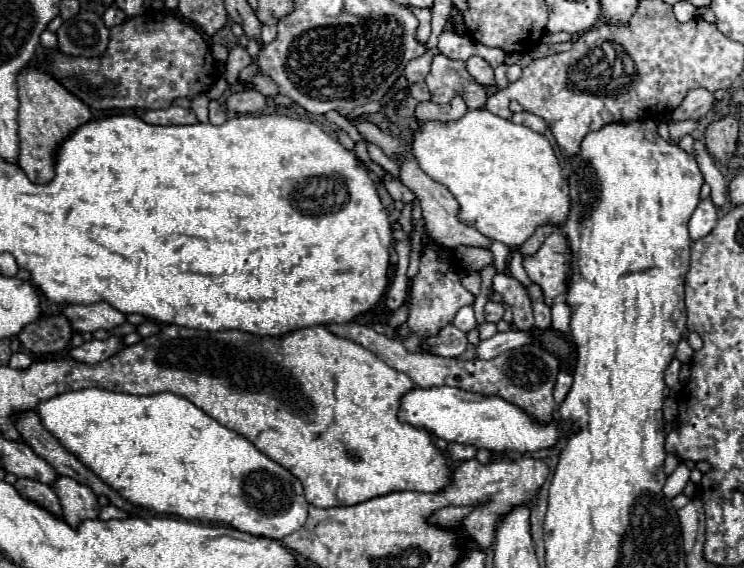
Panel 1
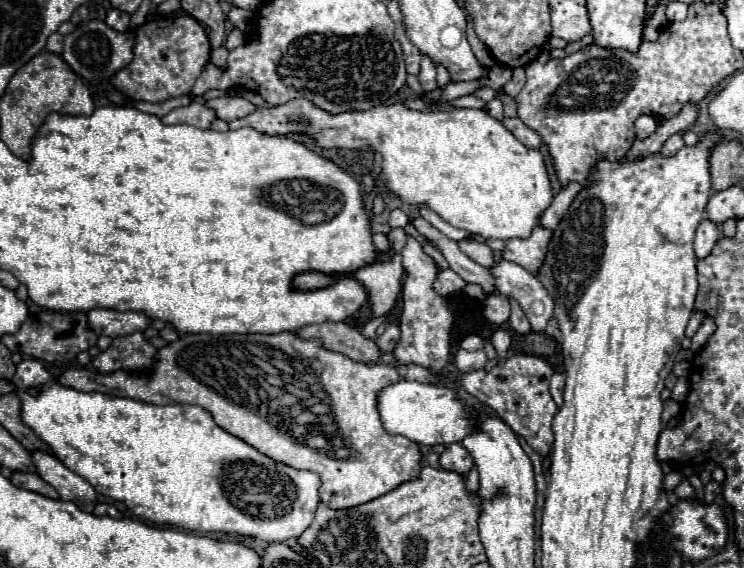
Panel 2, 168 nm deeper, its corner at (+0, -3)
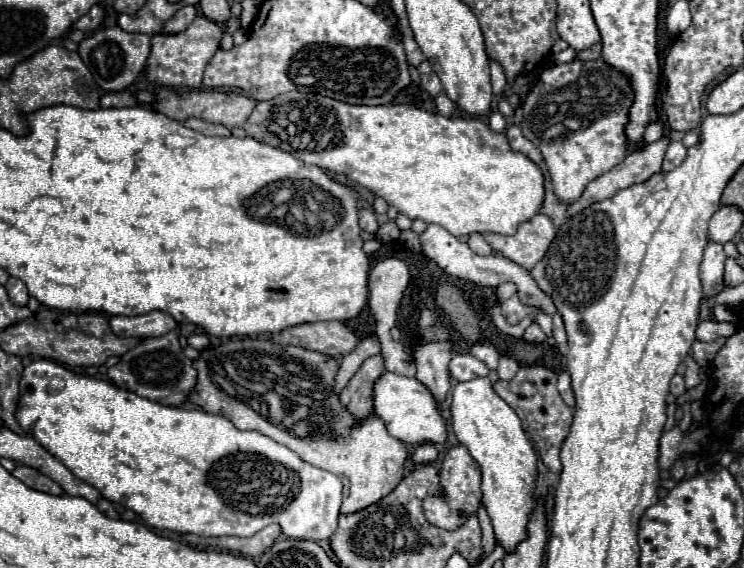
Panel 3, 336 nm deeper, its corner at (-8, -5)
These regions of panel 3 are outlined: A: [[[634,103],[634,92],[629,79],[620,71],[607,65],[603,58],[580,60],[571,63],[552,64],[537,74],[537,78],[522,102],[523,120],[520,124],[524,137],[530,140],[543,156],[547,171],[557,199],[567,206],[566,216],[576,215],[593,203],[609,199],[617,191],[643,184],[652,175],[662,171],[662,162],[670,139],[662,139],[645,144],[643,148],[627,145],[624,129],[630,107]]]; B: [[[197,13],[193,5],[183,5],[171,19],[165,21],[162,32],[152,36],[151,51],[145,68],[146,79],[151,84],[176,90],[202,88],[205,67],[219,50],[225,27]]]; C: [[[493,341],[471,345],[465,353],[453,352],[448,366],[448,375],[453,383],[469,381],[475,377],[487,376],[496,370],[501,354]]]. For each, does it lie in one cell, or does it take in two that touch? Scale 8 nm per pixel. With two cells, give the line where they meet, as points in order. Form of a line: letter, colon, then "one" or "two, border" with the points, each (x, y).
A: two, border (633, 149), (620, 162), (590, 182), (579, 197), (567, 206)
B: two, border (197, 14), (184, 30), (174, 34), (161, 32)
C: two, border (468, 350), (479, 359), (489, 371)

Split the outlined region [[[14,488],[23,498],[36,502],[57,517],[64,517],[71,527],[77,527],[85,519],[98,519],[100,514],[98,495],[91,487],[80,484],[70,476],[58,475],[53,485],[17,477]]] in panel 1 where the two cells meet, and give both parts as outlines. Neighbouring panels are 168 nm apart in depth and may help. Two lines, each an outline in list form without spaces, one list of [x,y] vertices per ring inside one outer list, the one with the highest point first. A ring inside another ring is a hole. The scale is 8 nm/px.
[[[58,475],[52,488],[61,501],[62,517],[71,527],[77,527],[85,519],[98,519],[98,495],[94,494],[91,487],[80,484],[70,476]]]
[[[17,477],[14,488],[23,495],[23,498],[36,502],[57,517],[62,517],[62,504],[52,485],[39,482],[39,480],[32,480],[32,478]]]

